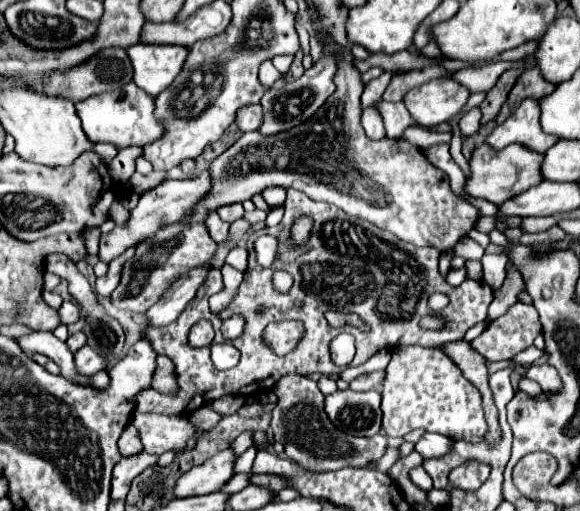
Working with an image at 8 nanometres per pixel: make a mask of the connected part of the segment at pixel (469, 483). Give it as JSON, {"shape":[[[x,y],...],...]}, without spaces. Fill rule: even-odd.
{"shape":[[[468,460],[450,474],[450,482],[462,490],[476,490],[478,484],[483,484],[487,480],[490,470],[487,464],[478,460]]]}

